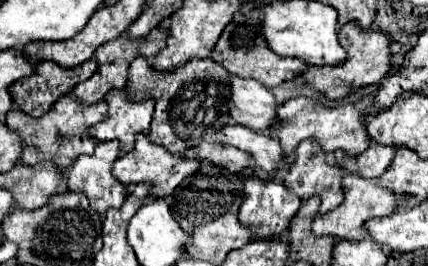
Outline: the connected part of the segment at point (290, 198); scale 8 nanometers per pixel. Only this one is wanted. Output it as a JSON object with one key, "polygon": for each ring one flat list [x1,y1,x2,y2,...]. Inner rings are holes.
{"polygon":[[249,177,245,179,245,185,243,185,243,205,239,207,239,223,247,225,255,239,269,241,279,237,289,227,299,207,301,207,301,199,295,193,291,193,279,179,265,181,259,177],[269,225,275,225,271,229,273,233,269,233]]}

